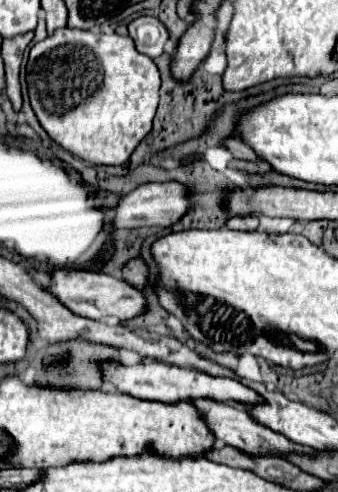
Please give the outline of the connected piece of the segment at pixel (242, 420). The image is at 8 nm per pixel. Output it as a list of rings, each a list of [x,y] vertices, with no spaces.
[[[200,398],[200,402],[192,402],[192,406],[196,406],[196,410],[200,412],[200,416],[204,416],[204,422],[208,426],[208,430],[214,432],[214,436],[218,440],[222,440],[228,446],[240,448],[248,454],[272,454],[278,456],[282,452],[304,452],[304,454],[314,454],[314,450],[310,446],[300,446],[290,442],[288,438],[284,438],[278,432],[268,430],[266,426],[254,422],[248,412],[236,404],[224,404],[224,402],[210,402],[210,398]]]

